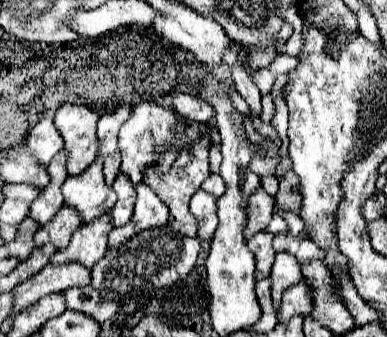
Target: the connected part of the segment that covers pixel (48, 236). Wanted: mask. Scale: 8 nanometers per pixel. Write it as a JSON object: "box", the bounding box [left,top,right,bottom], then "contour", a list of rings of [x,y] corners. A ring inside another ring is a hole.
{"box":[34,207,82,249],"contour":[[[62,207],[52,221],[42,225],[34,233],[34,245],[46,245],[52,243],[56,249],[64,249],[70,241],[70,235],[82,225],[82,219],[78,219],[78,213],[72,211],[72,207]]]}

